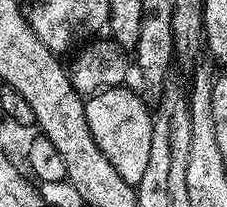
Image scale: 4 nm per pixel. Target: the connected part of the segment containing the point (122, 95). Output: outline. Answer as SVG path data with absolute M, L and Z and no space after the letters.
M130 86L110 87L86 100L87 120L93 133L93 141L109 157L113 169L133 185L138 185L145 177L149 166L149 145L153 145L153 115L148 104L143 102L138 90L130 91Z

